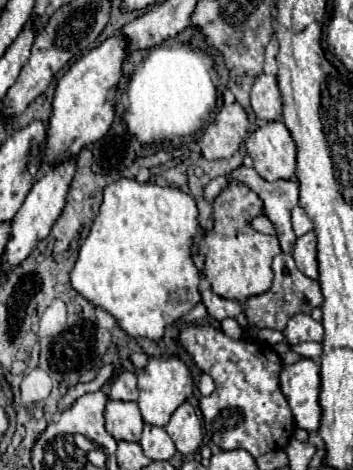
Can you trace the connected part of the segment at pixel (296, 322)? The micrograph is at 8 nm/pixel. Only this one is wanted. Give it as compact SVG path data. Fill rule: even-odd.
M296 314L290 318L288 322L288 328L284 330L286 334L288 332L298 332L298 340L300 342L322 342L322 336L324 336L324 328L320 322L312 320L308 314Z

